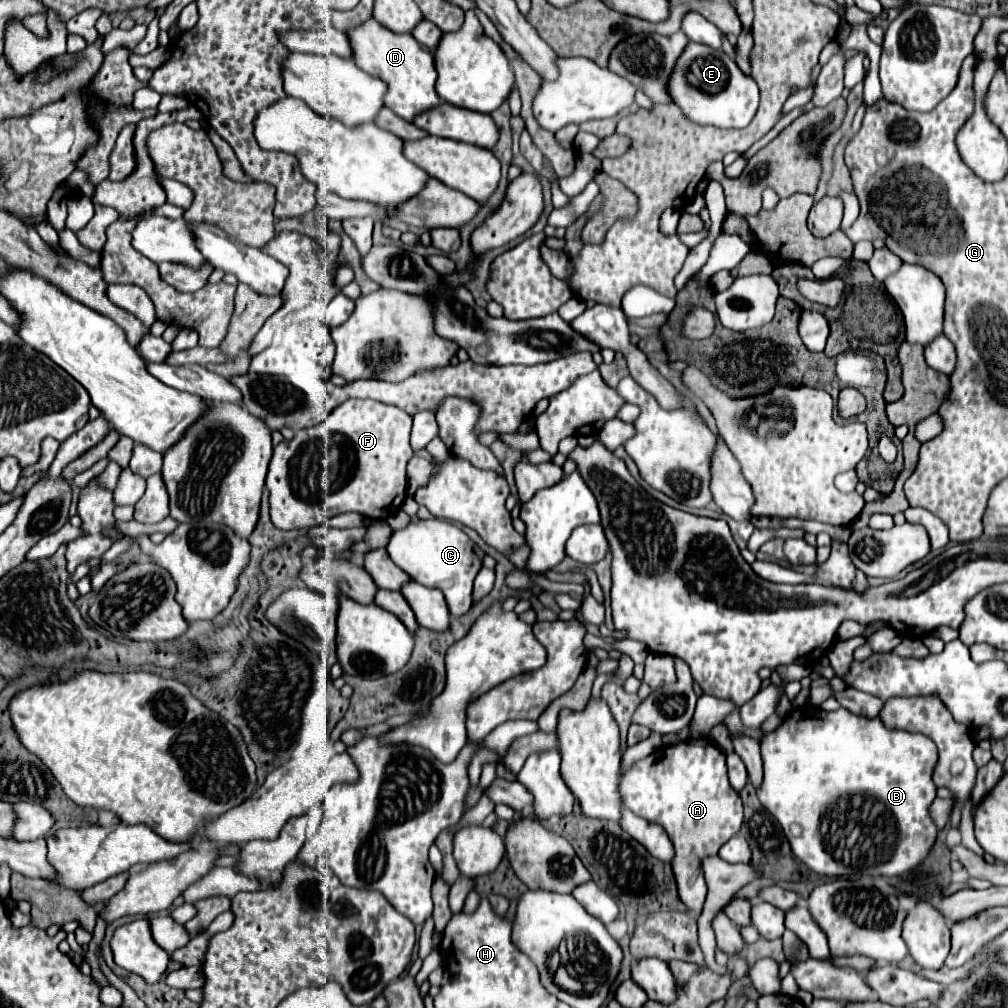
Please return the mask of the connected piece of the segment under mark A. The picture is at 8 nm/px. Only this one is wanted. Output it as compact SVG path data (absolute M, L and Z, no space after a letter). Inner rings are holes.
M689 739L661 747L625 771L621 793L625 795L625 807L647 821L659 823L667 831L675 845L671 865L681 901L699 915L707 895L701 861L717 855L719 847L727 843L743 823L741 797L729 785L725 755L709 739Z

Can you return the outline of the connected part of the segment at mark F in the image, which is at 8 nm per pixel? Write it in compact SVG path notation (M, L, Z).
M349 399L329 413L329 417L307 429L295 431L291 441L281 441L273 449L273 457L267 473L267 489L271 493L271 521L279 529L309 529L313 527L313 505L321 505L329 515L347 511L361 513L369 519L389 519L395 515L407 491L405 467L413 449L409 445L411 415L395 405L387 405L373 399Z

